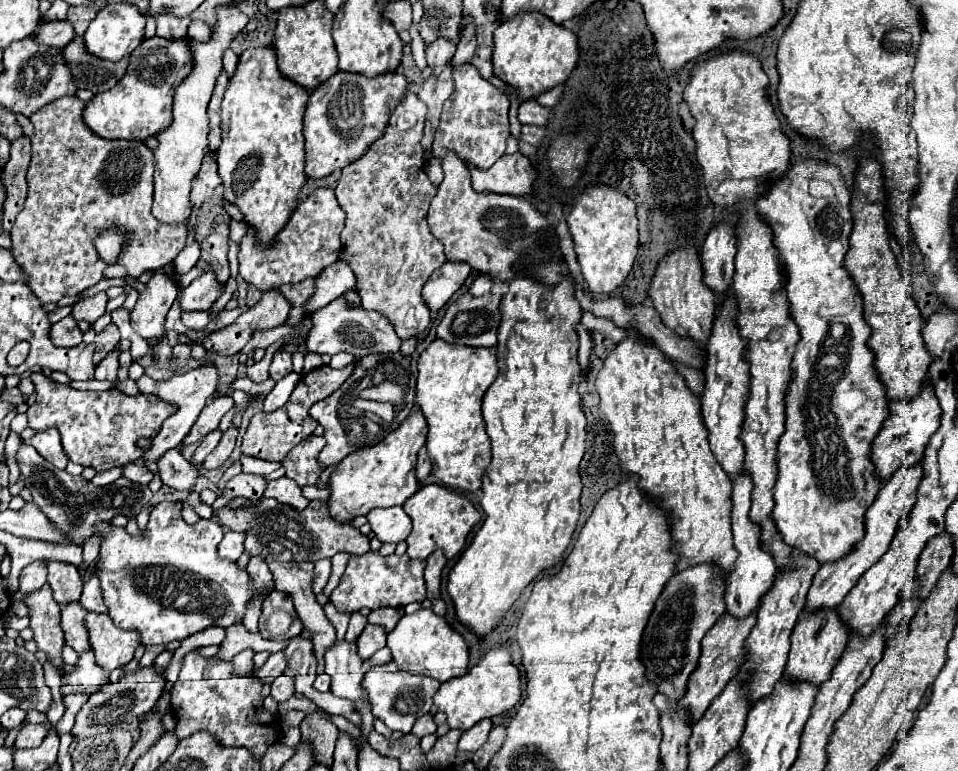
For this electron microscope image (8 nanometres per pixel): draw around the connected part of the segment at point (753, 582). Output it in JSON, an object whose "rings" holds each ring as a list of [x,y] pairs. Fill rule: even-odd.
{"rings":[[[748,473],[736,477],[736,481],[732,481],[732,533],[734,533],[734,547],[738,551],[738,559],[736,559],[736,567],[734,573],[728,579],[726,585],[726,613],[736,617],[736,619],[744,619],[748,615],[752,615],[762,597],[772,589],[774,577],[776,577],[776,563],[772,561],[772,555],[766,553],[764,549],[760,549],[760,527],[756,523],[750,521],[748,511],[750,511],[750,491],[752,491],[752,479]]]}

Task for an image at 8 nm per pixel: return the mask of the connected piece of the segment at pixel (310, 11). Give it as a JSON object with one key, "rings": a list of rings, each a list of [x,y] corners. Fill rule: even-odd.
{"rings":[[[314,1],[308,9],[280,9],[276,25],[276,43],[274,43],[278,69],[290,81],[302,85],[306,91],[314,91],[322,81],[332,77],[338,71],[338,57],[332,41],[332,13],[324,9],[324,1]]]}

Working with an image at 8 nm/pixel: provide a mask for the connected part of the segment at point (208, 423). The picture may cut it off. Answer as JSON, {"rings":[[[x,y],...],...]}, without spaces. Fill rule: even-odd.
{"rings":[[[224,395],[224,397],[218,397],[218,399],[212,399],[206,407],[204,407],[204,413],[200,413],[200,417],[196,419],[196,423],[192,425],[190,433],[184,437],[184,441],[178,445],[178,451],[182,451],[184,447],[192,445],[192,443],[198,443],[200,437],[206,437],[210,431],[214,431],[220,423],[220,419],[226,415],[226,411],[230,411],[234,405],[234,399],[230,395]]]}

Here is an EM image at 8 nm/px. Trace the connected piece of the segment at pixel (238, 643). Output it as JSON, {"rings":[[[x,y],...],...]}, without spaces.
{"rings":[[[234,625],[232,629],[226,629],[226,639],[220,645],[220,653],[216,657],[230,661],[236,653],[240,653],[242,649],[254,649],[254,651],[282,651],[288,647],[286,641],[270,641],[270,639],[262,639],[260,633],[250,633],[246,631],[244,625]]]}

